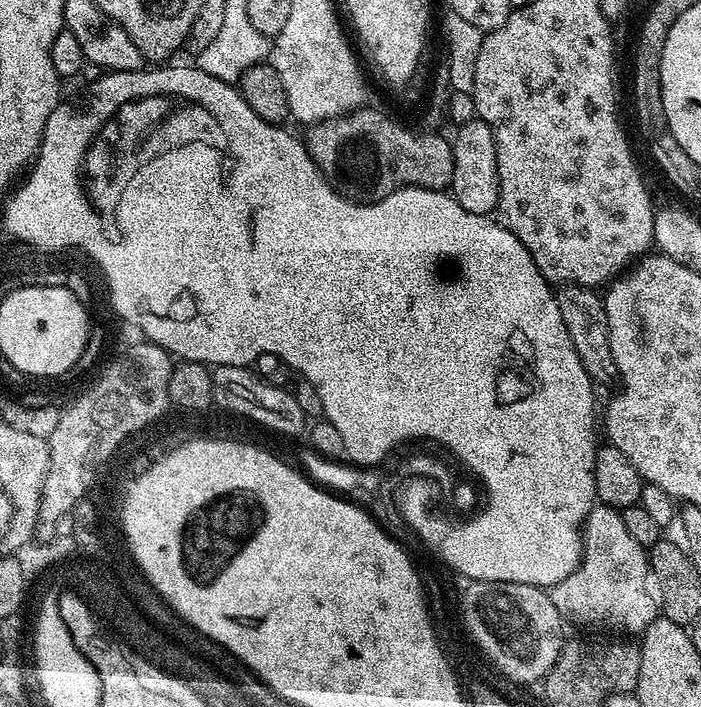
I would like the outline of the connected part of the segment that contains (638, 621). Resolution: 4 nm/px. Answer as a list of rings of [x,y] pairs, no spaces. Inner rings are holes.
[[[597,503],[588,512],[582,525],[582,551],[580,565],[562,582],[552,585],[550,595],[554,606],[565,621],[573,620],[584,628],[605,628],[608,632],[636,632],[643,634],[650,622],[661,619],[664,599],[662,586],[658,586],[658,574],[654,574],[649,553],[626,530],[620,512]]]

